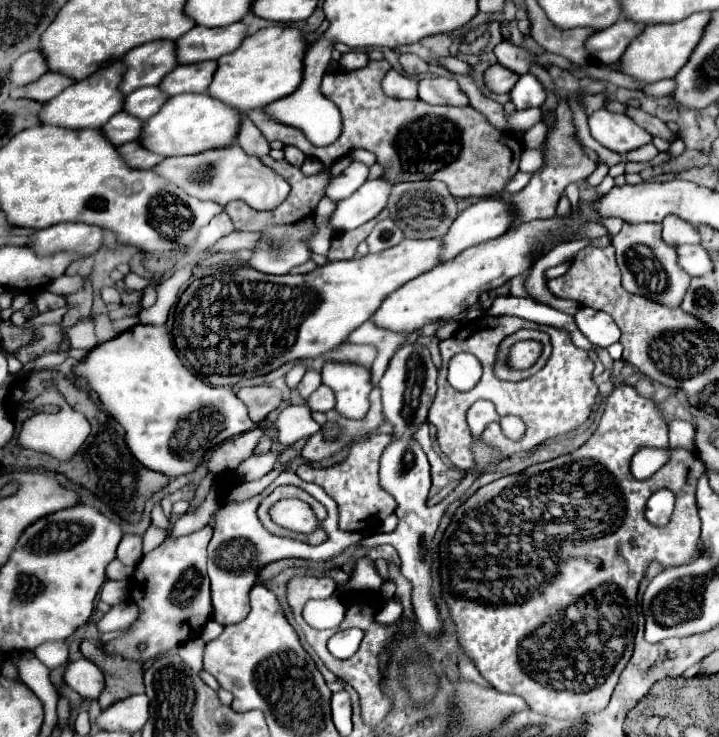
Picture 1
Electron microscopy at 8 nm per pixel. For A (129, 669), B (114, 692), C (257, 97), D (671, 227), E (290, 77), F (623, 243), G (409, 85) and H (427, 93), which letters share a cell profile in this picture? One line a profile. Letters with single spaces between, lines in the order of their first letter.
A B
C E
D
F
G
H

